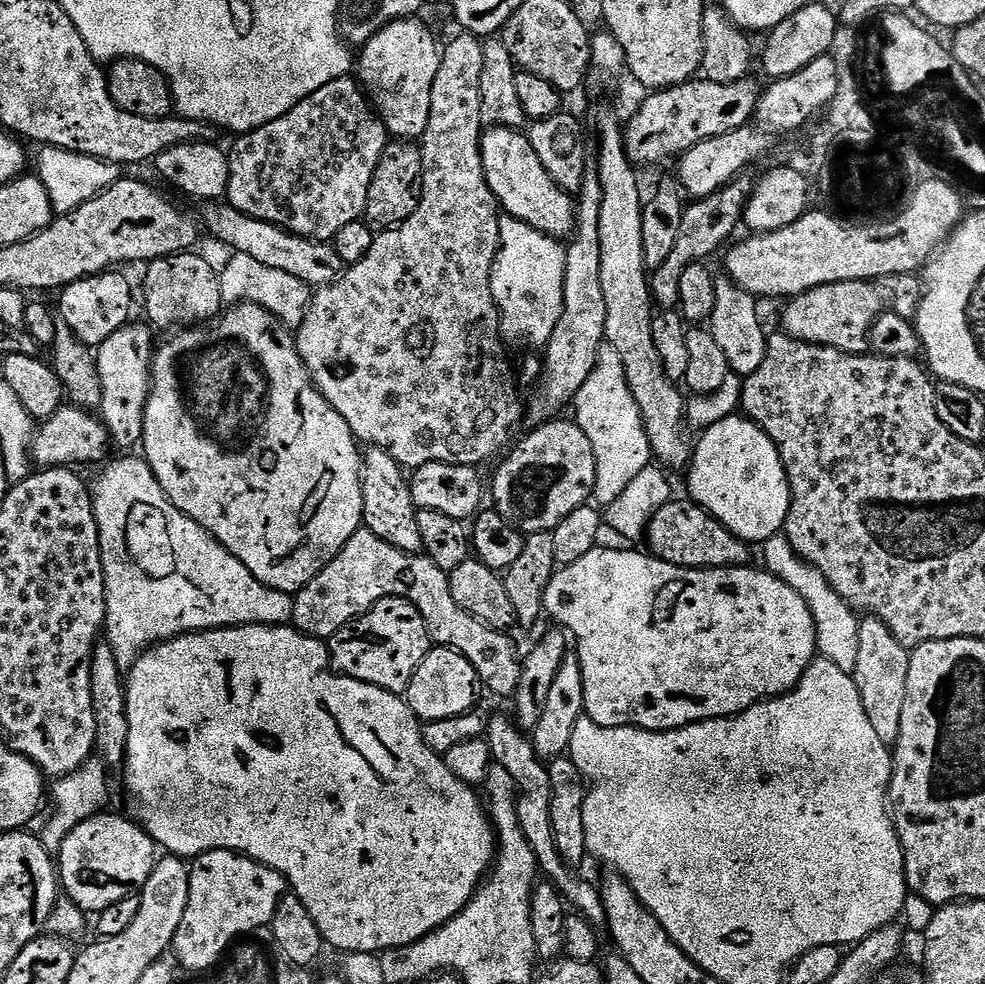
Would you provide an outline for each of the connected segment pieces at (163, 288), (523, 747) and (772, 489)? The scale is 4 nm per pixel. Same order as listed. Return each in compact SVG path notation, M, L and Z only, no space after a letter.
M189 250L173 256L163 256L145 267L148 269L144 272L144 308L148 311L147 319L157 329L176 330L181 326L200 326L215 321L221 315L225 302L217 265L212 265L206 257L196 254Z
M493 715L488 721L486 739L495 763L506 766L510 778L516 783L516 809L518 822L522 822L522 834L526 834L526 842L530 842L530 850L536 855L536 866L544 872L549 881L564 895L565 901L579 915L585 916L590 923L600 926L604 924L604 907L600 897L600 889L595 883L587 884L575 876L573 869L562 858L558 850L558 842L554 842L554 826L550 826L550 774L548 764L536 755L536 748L526 735L525 729L504 716Z
M743 414L714 422L714 426L703 429L699 436L686 472L691 503L706 509L726 530L749 545L760 546L771 536L781 535L792 491L774 442Z

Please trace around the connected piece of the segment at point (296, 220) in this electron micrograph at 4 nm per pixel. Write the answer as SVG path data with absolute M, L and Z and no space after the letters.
M346 75L334 82L330 82L326 86L322 86L322 90L314 90L314 94L310 94L310 98L298 102L298 106L294 106L294 110L282 114L282 118L278 118L274 122L266 122L266 126L256 128L252 132L237 135L235 140L236 145L230 148L228 152L230 178L228 179L228 190L226 193L227 203L250 218L258 218L262 222L270 222L274 226L286 229L286 231L295 236L301 236L307 240L332 242L335 241L338 230L342 230L342 226L350 226L350 222L363 217L366 210L366 198L370 190L370 182L374 178L374 170L378 170L378 158L382 158L382 154L390 142L390 137L386 126L381 122L379 116L376 115L376 109L372 107L364 89L360 87L359 83L351 75Z

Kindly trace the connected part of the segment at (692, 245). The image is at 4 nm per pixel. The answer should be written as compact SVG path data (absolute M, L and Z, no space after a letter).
M737 178L714 194L701 200L692 200L685 207L682 227L678 230L678 242L674 242L670 258L666 258L666 262L662 262L662 266L655 269L650 276L652 302L657 309L675 309L680 302L684 271L692 264L707 261L707 256L714 255L720 247L723 249L733 239L731 236L735 234L736 227L741 227L742 210L748 204L748 198L752 195L754 187L751 179L749 181L744 179L748 178Z

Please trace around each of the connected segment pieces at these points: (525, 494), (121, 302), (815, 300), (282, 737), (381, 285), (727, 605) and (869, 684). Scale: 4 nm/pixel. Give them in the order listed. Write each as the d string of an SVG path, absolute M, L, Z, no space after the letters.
M572 418L564 419L535 425L532 433L507 453L509 456L501 462L492 484L490 480L490 500L496 503L494 511L525 534L552 531L566 514L593 499L596 480L593 447Z
M109 270L96 276L87 276L78 282L67 284L59 293L59 319L70 326L72 333L90 349L99 349L106 338L122 330L133 319L132 284L120 272L123 271Z
M866 280L834 282L818 286L814 290L793 296L784 308L784 328L787 335L798 338L807 344L830 346L843 352L869 351L868 333L872 324L885 311L886 305L879 287Z
M251 624L250 626L238 626L237 628L210 628L207 632L189 632L186 636L175 636L172 640L166 640L163 644L157 644L155 648L145 650L134 662L134 666L126 676L126 691L128 693L128 721L130 722L130 742L126 750L126 758L122 765L124 771L124 788L132 799L132 812L137 824L148 833L148 837L154 841L165 853L181 858L195 858L204 852L213 852L216 848L225 848L228 852L239 852L241 856L248 856L265 864L267 868L273 868L285 878L291 895L296 896L302 906L314 918L314 926L322 934L325 945L329 949L337 948L340 954L354 952L370 952L379 954L390 950L394 946L410 946L418 942L418 938L426 938L434 930L438 930L450 918L454 918L468 905L470 898L479 888L481 880L488 875L496 858L496 832L492 829L492 822L488 818L485 805L478 795L477 789L470 784L464 784L446 766L443 755L437 754L426 746L426 742L420 733L422 724L417 720L403 695L387 692L373 684L367 684L361 680L355 680L349 676L341 676L335 671L329 670L330 661L325 641L316 640L305 632L300 632L294 626L266 626L265 624Z
M459 34L447 45L443 45L440 53L438 74L434 74L434 86L430 94L430 122L426 122L426 130L419 145L424 167L424 185L418 202L418 210L410 214L406 222L389 232L379 233L370 246L370 254L362 258L362 262L351 265L333 284L317 287L311 293L308 309L302 318L300 327L295 329L296 349L312 376L312 384L346 418L353 436L361 445L386 450L400 463L405 470L415 470L430 462L446 462L447 464L470 464L480 466L499 448L509 447L508 439L512 431L525 419L526 408L520 404L520 396L516 393L516 376L512 373L512 364L508 361L506 345L500 334L500 312L496 309L492 293L492 267L500 249L500 217L501 209L496 203L496 196L490 190L488 179L482 166L480 153L480 137L482 125L482 54L484 45L481 37L471 34Z
M597 546L590 554L578 558L578 562L561 567L546 586L544 610L557 620L559 627L574 641L575 655L580 658L584 679L584 711L598 726L607 728L645 728L647 732L669 732L697 724L699 720L717 720L719 716L736 716L761 700L784 696L798 686L802 674L817 659L816 630L810 606L798 590L786 586L774 574L759 567L739 568L679 568L657 556L640 552L623 552L620 548Z
M868 616L859 621L860 633L858 634L857 666L854 671L854 679L858 686L858 694L862 694L862 710L866 710L866 718L874 725L878 738L890 746L895 745L898 734L902 730L902 706L906 702L906 678L910 674L909 649L903 648L890 634L888 625L883 624L877 616Z

